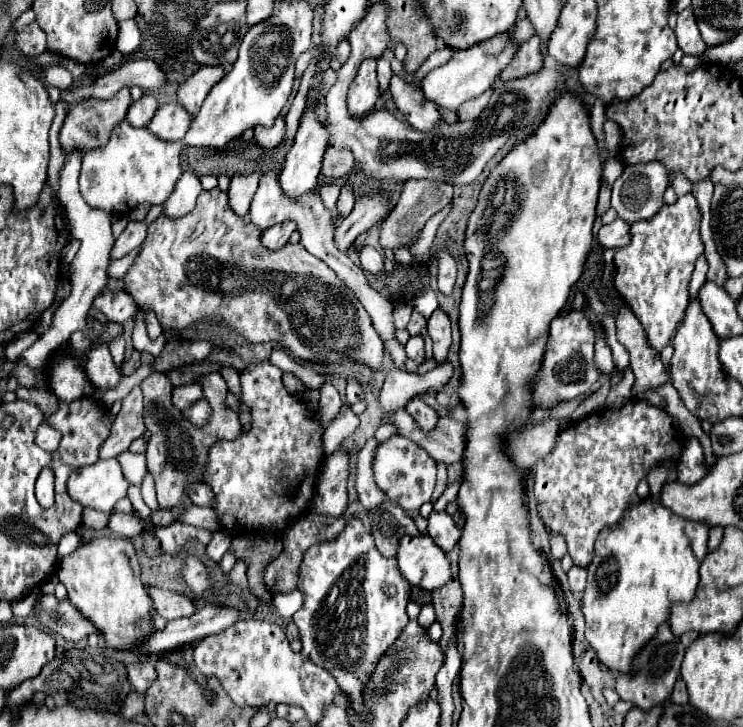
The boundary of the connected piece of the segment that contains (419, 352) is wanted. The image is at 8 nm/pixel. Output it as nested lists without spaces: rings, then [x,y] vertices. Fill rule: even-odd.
[[[415,335],[407,341],[405,345],[405,353],[407,357],[411,357],[415,363],[425,363],[425,349],[423,349],[423,337],[421,335]]]

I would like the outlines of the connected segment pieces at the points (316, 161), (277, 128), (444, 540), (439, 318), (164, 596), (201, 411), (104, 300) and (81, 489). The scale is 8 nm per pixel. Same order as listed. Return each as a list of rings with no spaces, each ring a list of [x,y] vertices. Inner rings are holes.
[[[305,111],[301,115],[301,123],[299,123],[299,129],[295,135],[293,149],[287,153],[285,167],[279,175],[279,183],[281,183],[285,197],[297,201],[301,195],[305,195],[317,187],[317,179],[321,173],[321,165],[323,165],[325,145],[327,145],[327,131],[323,129],[323,123],[319,123],[311,111]]]
[[[279,115],[273,127],[255,127],[255,141],[265,149],[275,149],[285,139],[285,117]]]
[[[433,511],[429,515],[429,527],[427,527],[427,531],[433,537],[433,541],[445,553],[449,553],[455,547],[455,543],[459,541],[459,537],[461,537],[461,531],[457,529],[453,517],[449,513],[445,513],[445,511]]]
[[[435,309],[431,319],[427,321],[427,331],[433,339],[433,359],[437,363],[443,363],[451,347],[451,323],[447,313],[441,309]]]
[[[151,587],[149,595],[155,603],[157,613],[165,619],[179,619],[179,617],[191,617],[191,613],[195,613],[195,603],[181,593],[173,593],[167,589],[159,589],[159,587]]]
[[[199,399],[197,403],[193,403],[193,405],[191,405],[189,409],[185,409],[183,413],[185,413],[185,417],[187,417],[193,425],[203,425],[203,423],[209,419],[211,409],[209,409],[209,405],[207,405],[205,399]]]
[[[105,291],[95,299],[93,307],[105,313],[109,321],[119,325],[123,325],[127,319],[133,319],[137,311],[135,301],[125,291]]]
[[[101,459],[95,465],[73,471],[67,487],[69,495],[83,507],[111,513],[115,503],[127,497],[129,481],[125,479],[117,459]]]

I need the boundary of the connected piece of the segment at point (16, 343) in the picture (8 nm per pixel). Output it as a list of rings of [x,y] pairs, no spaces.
[[[35,330],[27,331],[25,333],[21,333],[11,341],[6,346],[5,356],[9,361],[15,361],[19,358],[21,353],[30,347],[37,339],[39,335]]]

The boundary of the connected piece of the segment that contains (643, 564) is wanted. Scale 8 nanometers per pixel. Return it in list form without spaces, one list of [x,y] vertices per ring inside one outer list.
[[[651,497],[633,505],[617,529],[601,531],[595,543],[595,557],[589,565],[587,589],[583,595],[583,615],[587,621],[585,637],[589,645],[595,649],[599,661],[613,671],[629,673],[635,653],[651,637],[655,637],[661,623],[667,621],[667,613],[677,601],[691,601],[695,597],[695,589],[699,583],[699,565],[705,559],[709,529],[703,523],[687,521],[679,515],[667,515],[667,507],[655,505]]]

